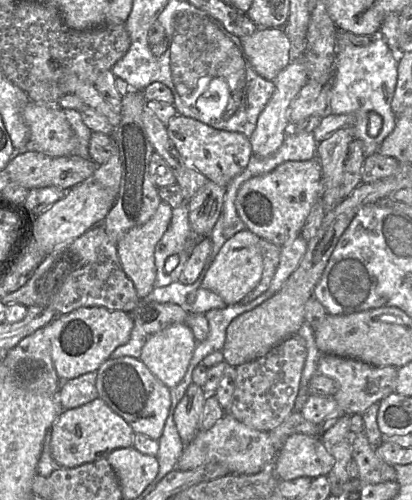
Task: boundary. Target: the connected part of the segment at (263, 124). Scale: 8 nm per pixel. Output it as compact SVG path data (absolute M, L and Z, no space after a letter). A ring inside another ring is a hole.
M303 59L291 61L273 80L274 92L259 115L255 131L250 137L254 155L265 158L273 155L281 147L288 132L289 108L309 79L308 69Z

